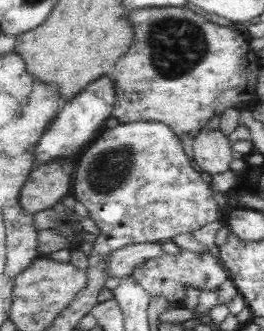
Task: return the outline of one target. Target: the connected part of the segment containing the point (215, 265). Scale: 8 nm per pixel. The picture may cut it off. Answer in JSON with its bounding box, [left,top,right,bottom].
[130,250,228,310]

